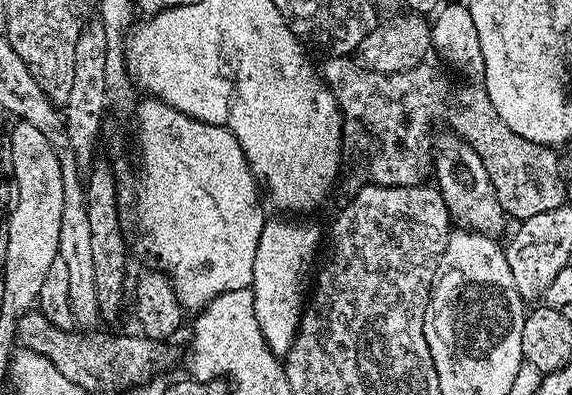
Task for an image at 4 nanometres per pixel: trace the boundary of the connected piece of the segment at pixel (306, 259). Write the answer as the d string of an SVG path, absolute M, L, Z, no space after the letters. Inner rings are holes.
M274 217L266 221L264 232L260 232L260 244L256 248L256 264L252 268L251 280L260 332L274 355L285 356L294 342L294 334L308 301L308 287L315 269L314 257L318 254L318 226L314 222L306 222L310 220Z

